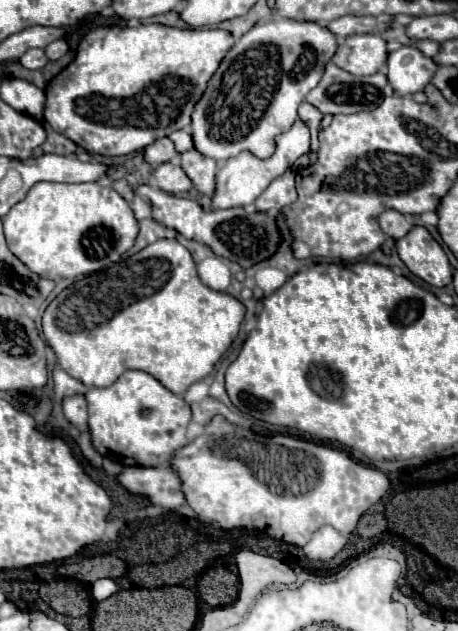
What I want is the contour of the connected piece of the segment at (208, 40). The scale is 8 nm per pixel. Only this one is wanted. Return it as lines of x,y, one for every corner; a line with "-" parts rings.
142,24
136,28
98,28
82,38
76,58
45,88
43,117
56,132
68,136
90,154
124,156
152,144
156,138
190,124
194,104
206,90
206,82
216,72
234,38
224,30
178,30
162,24

